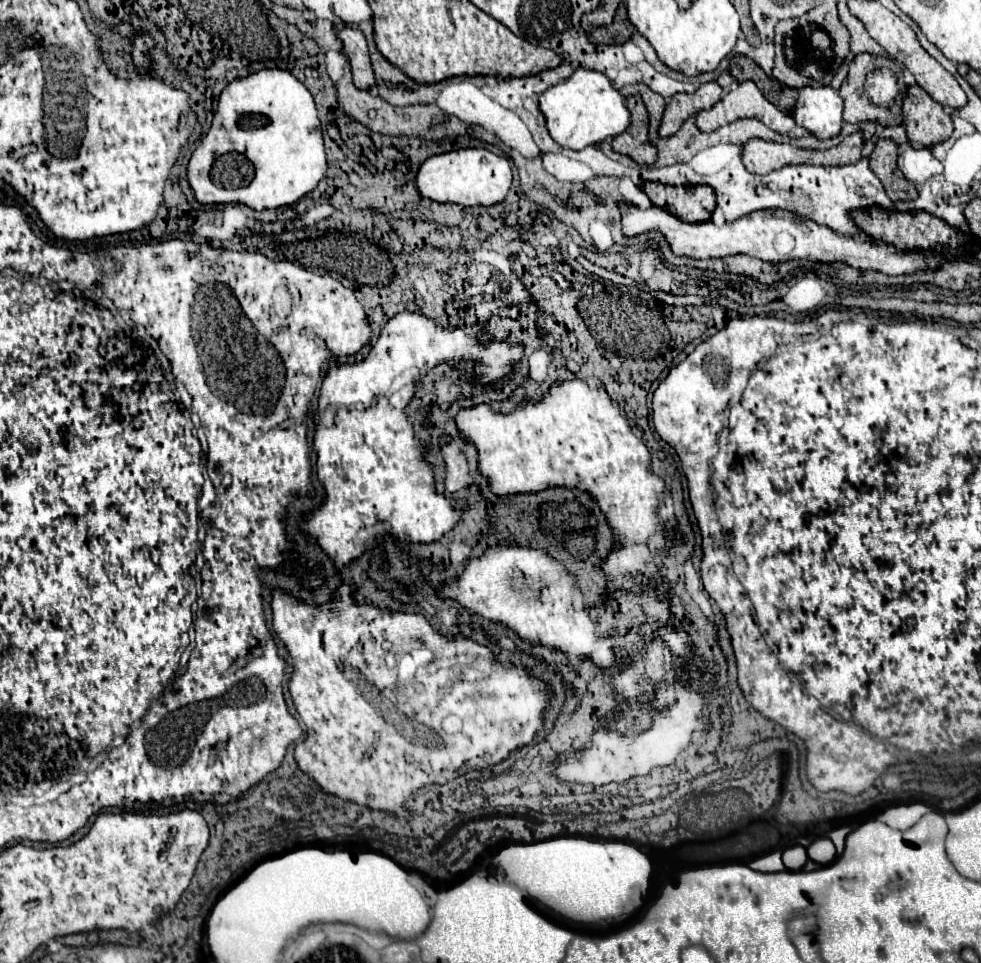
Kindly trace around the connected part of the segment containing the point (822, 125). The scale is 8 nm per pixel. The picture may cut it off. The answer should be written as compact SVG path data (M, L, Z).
M830 85L802 87L792 115L800 127L808 129L818 139L830 139L840 133L842 103L842 97Z

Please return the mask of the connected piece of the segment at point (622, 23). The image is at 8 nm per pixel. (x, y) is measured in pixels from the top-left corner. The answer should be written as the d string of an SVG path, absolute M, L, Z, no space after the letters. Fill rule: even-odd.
M620 5L618 11L616 11L616 17L610 25L606 27L598 27L594 29L588 39L592 43L616 43L616 45L622 45L626 43L632 35L636 33L636 27L630 23L628 15L626 15L626 7Z

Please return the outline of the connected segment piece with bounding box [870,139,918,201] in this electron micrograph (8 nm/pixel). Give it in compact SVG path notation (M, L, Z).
M878 139L876 147L870 155L870 167L882 181L888 197L892 201L910 201L918 197L916 185L904 179L902 171L896 165L898 145L892 139Z

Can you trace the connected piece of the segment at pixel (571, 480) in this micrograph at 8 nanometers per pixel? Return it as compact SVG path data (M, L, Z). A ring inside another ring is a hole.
M574 379L574 381L562 381L554 383L546 397L534 405L524 403L518 405L516 411L502 415L494 413L488 405L478 405L472 409L462 409L456 417L458 429L472 441L480 453L480 471L492 481L492 491L496 495L514 495L518 491L540 491L546 487L566 485L566 487L580 487L584 491L590 491L596 501L600 503L602 511L606 513L606 519L610 527L616 531L616 541L622 545L620 551L610 553L604 559L604 571L608 577L608 589L628 589L636 591L638 587L646 587L650 581L656 583L658 589L668 593L672 613L682 619L684 609L676 597L672 597L672 583L658 575L658 569L664 561L664 555L660 551L648 549L648 537L660 523L660 515L656 511L656 503L660 501L664 493L664 481L648 471L650 467L650 453L646 445L630 431L628 421L622 417L620 407L610 399L606 389L600 385L598 379ZM634 573L642 573L642 585L634 579Z

